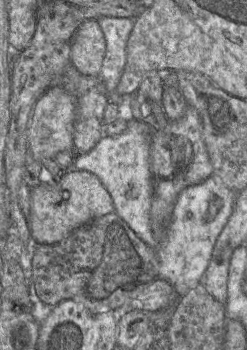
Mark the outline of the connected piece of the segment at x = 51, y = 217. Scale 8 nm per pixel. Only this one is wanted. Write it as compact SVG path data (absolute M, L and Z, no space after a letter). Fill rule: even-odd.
M68 169L54 185L41 183L31 190L31 235L36 244L62 241L80 226L114 212L113 200L100 179L85 170Z

